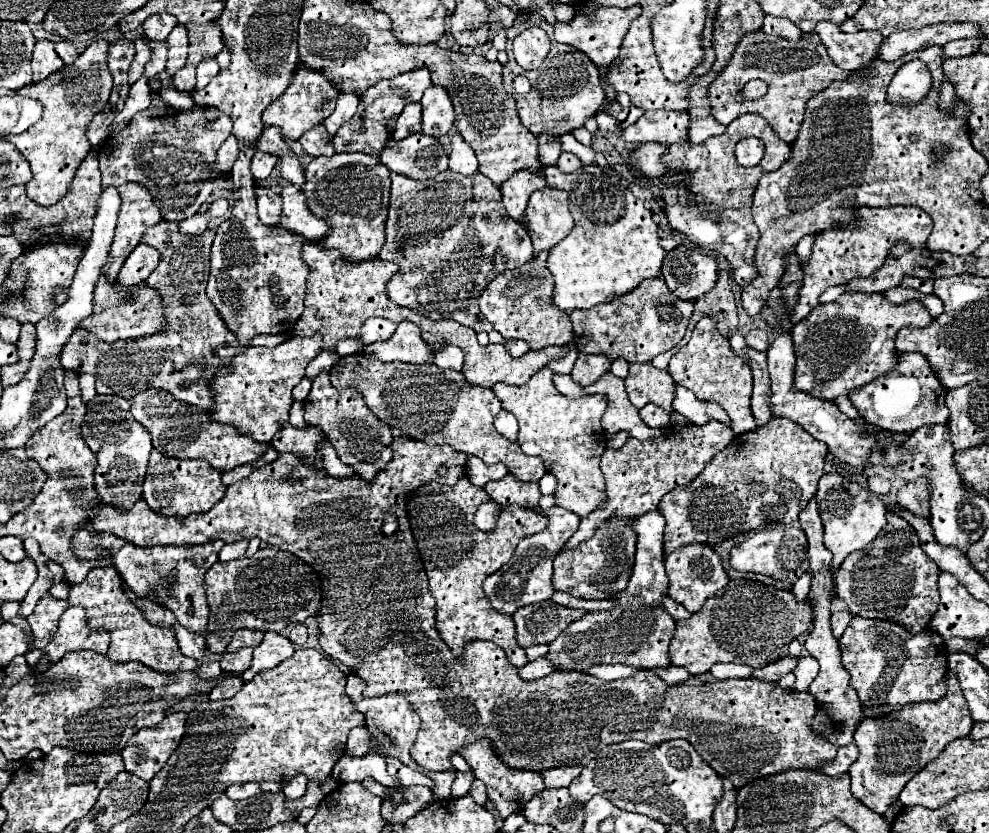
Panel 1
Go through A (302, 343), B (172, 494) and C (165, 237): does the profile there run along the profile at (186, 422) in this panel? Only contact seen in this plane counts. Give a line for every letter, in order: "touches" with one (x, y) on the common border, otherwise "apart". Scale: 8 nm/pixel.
A: touches (236, 429)
B: touches (188, 458)
C: touches (172, 395)

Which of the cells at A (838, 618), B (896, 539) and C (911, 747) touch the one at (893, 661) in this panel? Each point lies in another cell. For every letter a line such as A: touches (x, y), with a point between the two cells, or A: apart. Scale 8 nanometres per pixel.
A: touches (845, 627)
B: touches (892, 622)
C: touches (914, 703)

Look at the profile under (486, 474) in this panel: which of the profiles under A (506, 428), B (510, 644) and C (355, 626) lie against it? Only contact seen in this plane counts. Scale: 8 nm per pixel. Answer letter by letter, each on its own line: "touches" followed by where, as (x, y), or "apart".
A: apart
B: touches (473, 483)
C: touches (466, 466)

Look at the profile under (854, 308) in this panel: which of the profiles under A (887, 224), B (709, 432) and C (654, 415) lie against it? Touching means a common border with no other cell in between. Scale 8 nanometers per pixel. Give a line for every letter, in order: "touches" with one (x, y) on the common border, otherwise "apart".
A: touches (807, 315)
B: apart
C: apart

